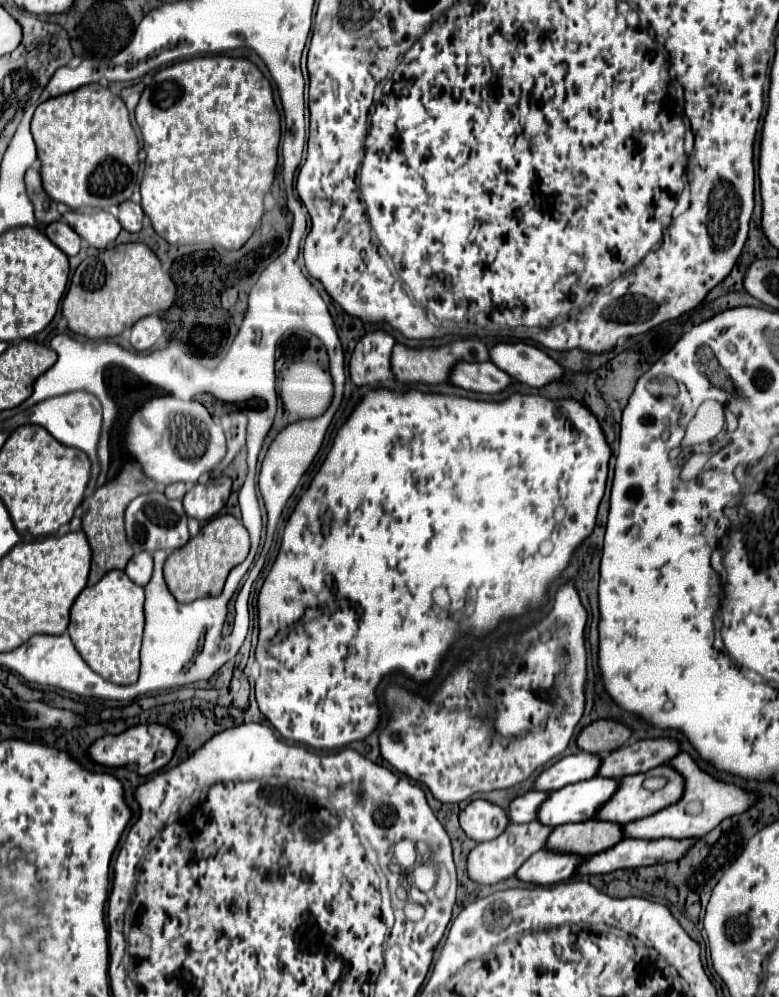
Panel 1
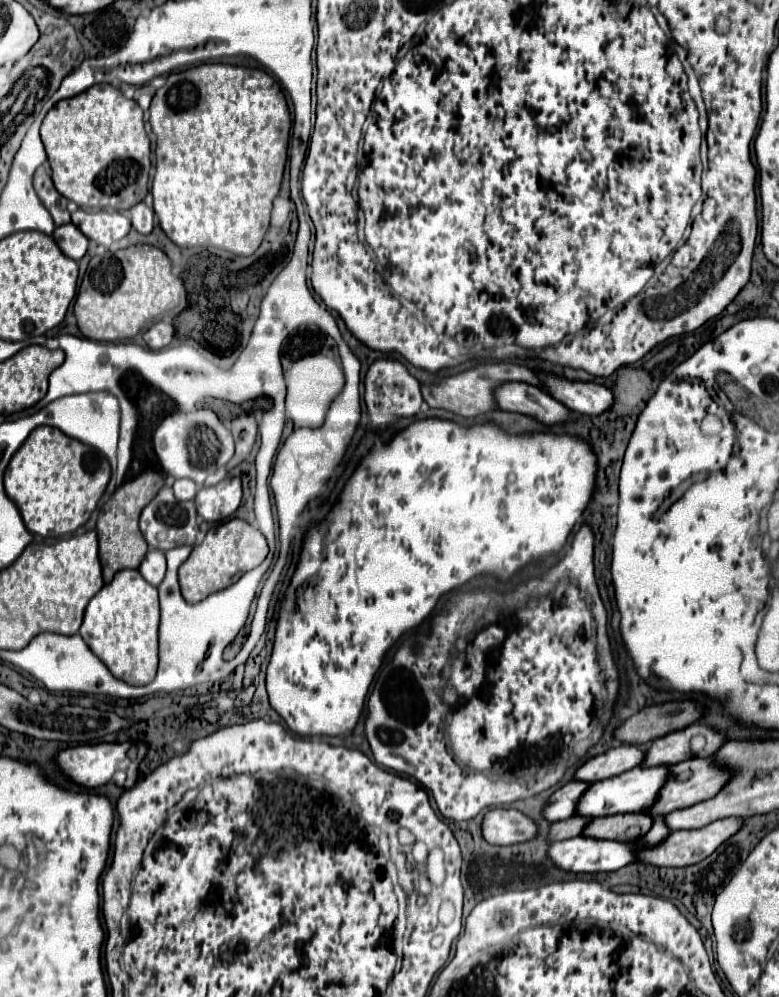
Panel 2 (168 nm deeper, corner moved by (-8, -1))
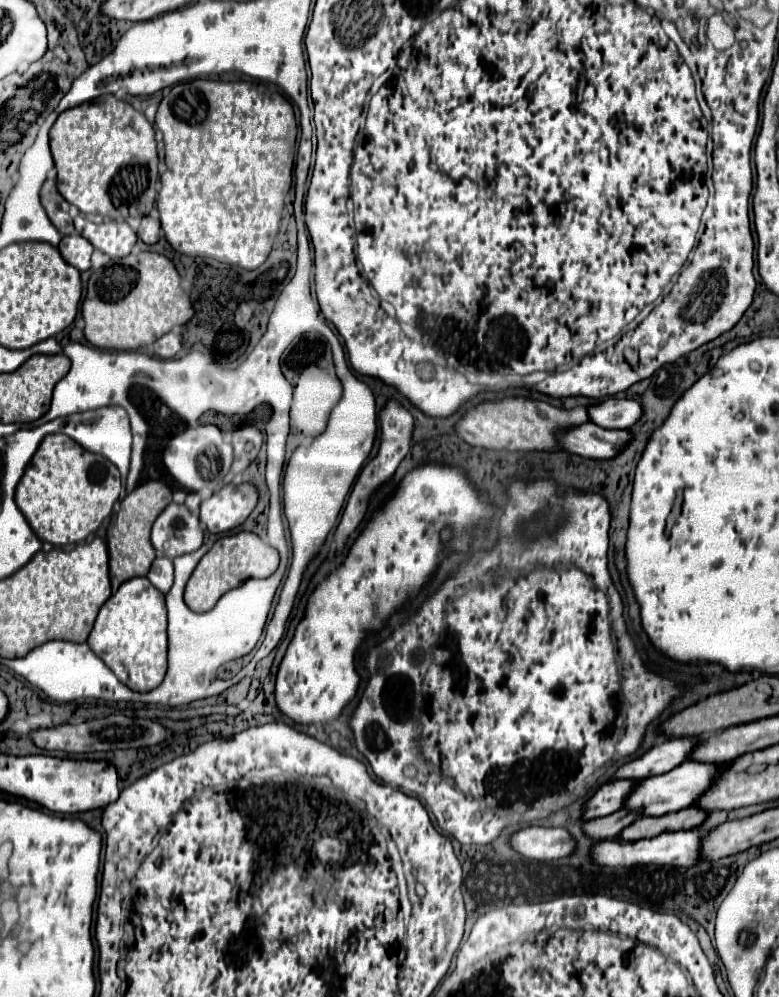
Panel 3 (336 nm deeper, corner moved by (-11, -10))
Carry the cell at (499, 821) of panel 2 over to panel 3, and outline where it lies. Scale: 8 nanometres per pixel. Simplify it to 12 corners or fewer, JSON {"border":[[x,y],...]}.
{"border":[[526,827],[512,847],[528,859],[570,857],[576,841],[564,827]]}

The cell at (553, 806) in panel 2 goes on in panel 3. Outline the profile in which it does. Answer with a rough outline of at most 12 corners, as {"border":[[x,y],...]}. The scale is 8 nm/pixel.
{"border":[[634,779],[602,785],[586,803],[584,819],[604,817],[624,807]]}

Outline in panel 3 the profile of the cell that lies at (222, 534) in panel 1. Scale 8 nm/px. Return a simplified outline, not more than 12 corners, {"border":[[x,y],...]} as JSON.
{"border":[[256,533],[218,539],[186,583],[204,613],[246,579],[270,577],[280,557]]}

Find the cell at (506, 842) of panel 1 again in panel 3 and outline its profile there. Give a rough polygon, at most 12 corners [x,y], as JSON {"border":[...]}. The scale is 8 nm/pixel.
{"border":[[620,809],[588,821],[584,833],[594,839],[620,835],[638,819],[638,813]]}

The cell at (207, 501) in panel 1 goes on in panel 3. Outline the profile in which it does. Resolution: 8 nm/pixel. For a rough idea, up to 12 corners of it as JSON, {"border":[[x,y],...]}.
{"border":[[252,483],[224,485],[200,505],[210,533],[240,527],[258,503]]}

